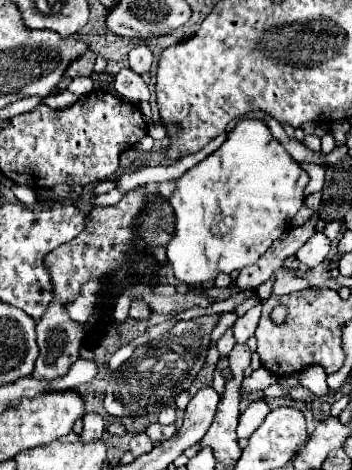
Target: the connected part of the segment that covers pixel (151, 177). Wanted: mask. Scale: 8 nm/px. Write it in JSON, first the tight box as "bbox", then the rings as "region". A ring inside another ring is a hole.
{"bbox":[118,133,226,191],"region":[[[220,133],[218,137],[214,137],[204,149],[190,153],[186,157],[180,157],[178,161],[174,161],[168,167],[142,167],[138,171],[126,171],[120,181],[118,181],[118,189],[122,191],[132,191],[138,185],[144,185],[148,181],[170,181],[170,179],[178,179],[180,175],[184,175],[188,169],[192,169],[196,163],[200,163],[206,155],[214,153],[222,143],[226,141],[226,133]]]}

